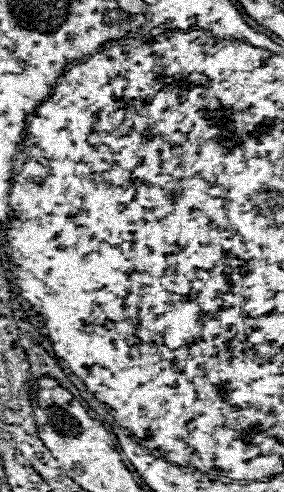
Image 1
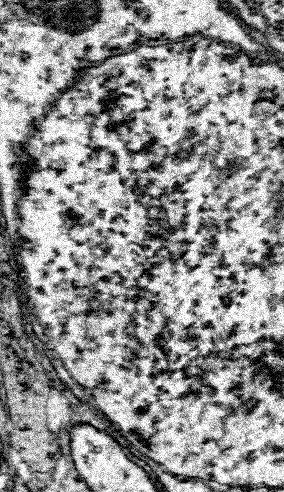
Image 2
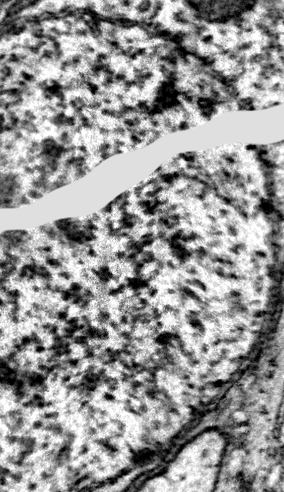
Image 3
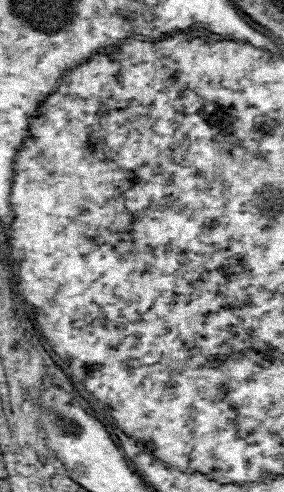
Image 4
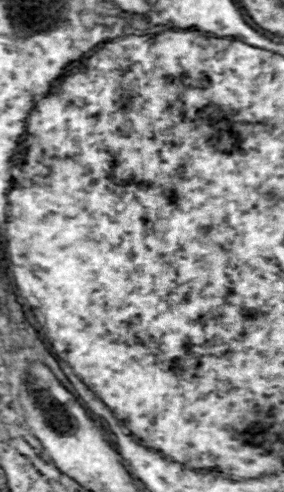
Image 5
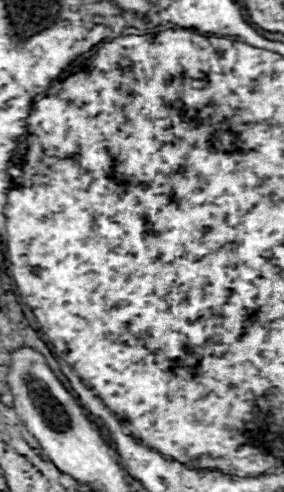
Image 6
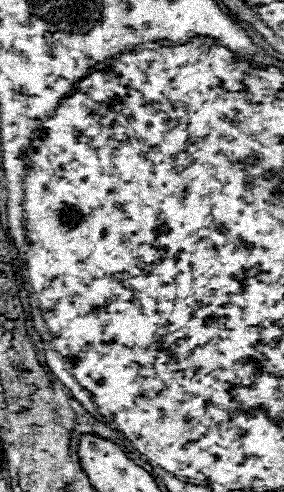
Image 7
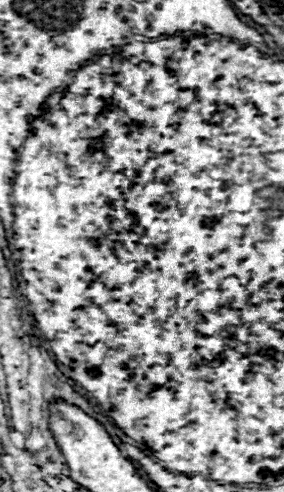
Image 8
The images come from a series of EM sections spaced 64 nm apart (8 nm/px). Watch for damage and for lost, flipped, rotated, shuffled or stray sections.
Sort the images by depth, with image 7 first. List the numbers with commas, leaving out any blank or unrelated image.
7, 2, 3, 8, 4, 1, 5, 6

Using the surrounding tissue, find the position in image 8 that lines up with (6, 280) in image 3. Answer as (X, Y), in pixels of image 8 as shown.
(280, 268)

